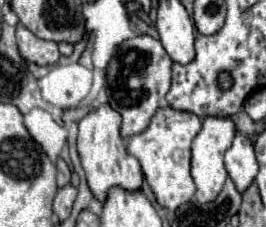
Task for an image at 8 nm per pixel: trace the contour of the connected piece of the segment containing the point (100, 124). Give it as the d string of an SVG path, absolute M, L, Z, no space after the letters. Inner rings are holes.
M108 104L98 110L92 110L86 118L82 118L78 132L78 152L90 192L98 202L104 204L108 198L108 190L116 186L128 192L136 192L142 188L144 178L140 164L134 156L126 152L126 142L120 138L120 114L116 114L116 110L112 110Z

